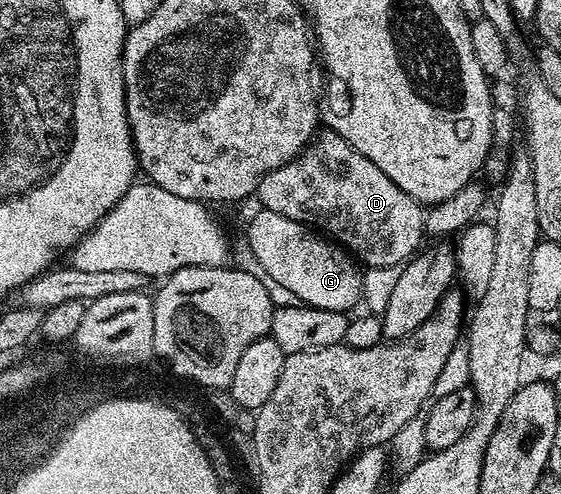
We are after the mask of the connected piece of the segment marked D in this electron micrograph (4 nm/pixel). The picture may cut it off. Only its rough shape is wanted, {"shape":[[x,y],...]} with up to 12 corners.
{"shape":[[338,132],[256,187],[368,267],[400,267],[425,208]]}

